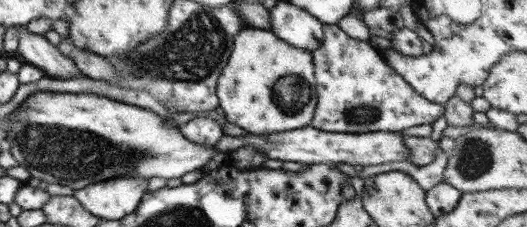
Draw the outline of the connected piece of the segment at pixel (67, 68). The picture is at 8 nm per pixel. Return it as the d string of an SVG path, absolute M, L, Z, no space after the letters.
M19 31L16 52L27 64L40 68L45 76L52 79L71 80L79 76L81 71L75 67L72 59L57 51L42 35Z

